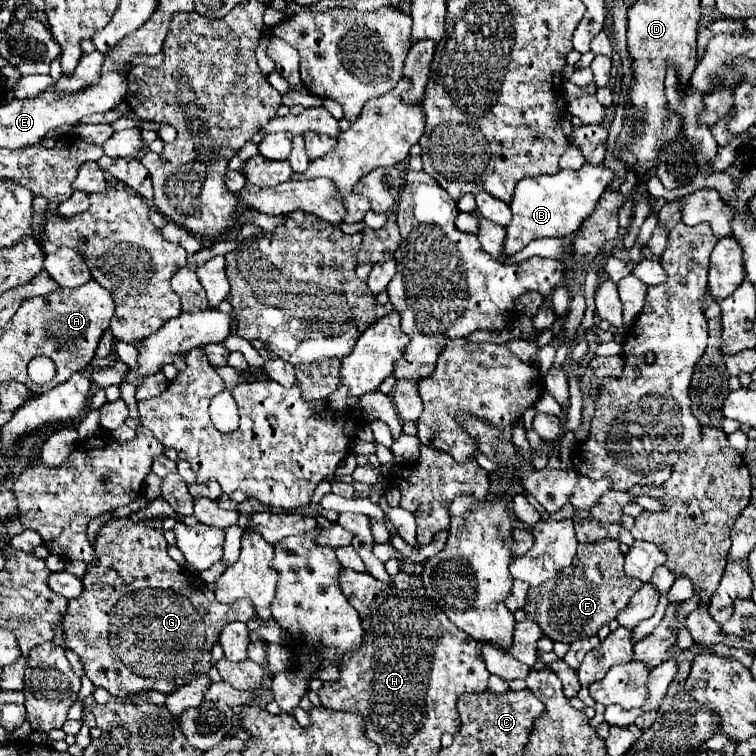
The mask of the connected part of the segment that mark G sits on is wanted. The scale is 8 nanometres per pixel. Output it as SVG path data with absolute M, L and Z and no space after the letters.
M121 518L121 520L111 520L107 522L97 536L97 544L95 544L95 564L87 564L87 574L83 576L83 594L75 600L71 600L67 614L63 616L63 626L65 626L65 638L67 638L67 648L73 650L75 654L79 654L85 674L91 678L95 688L105 688L111 696L117 698L125 698L137 690L157 690L161 694L171 694L175 692L179 686L193 682L199 674L207 674L209 668L213 666L211 662L211 646L215 642L219 642L219 634L223 632L223 626L227 626L229 622L247 622L255 618L255 608L251 606L251 602L247 602L245 598L233 604L221 604L217 602L215 594L211 590L207 590L207 584L191 574L189 570L185 570L181 564L177 564L169 554L167 554L167 542L163 538L163 520L143 520L139 524L133 524L129 518Z

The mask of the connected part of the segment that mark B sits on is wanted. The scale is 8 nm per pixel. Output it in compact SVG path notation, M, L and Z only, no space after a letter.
M583 164L579 170L559 170L553 176L523 178L513 194L513 202L511 202L513 220L507 226L503 252L511 256L537 238L575 236L581 230L583 222L595 210L595 204L599 202L605 188L613 182L613 178L615 178L613 170L591 164Z

